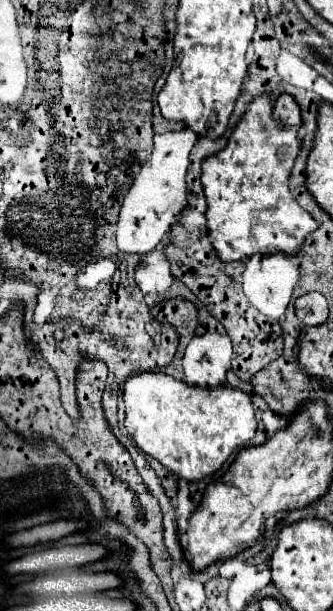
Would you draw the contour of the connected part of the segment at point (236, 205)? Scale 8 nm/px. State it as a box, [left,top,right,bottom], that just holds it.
[201,95,317,263]

